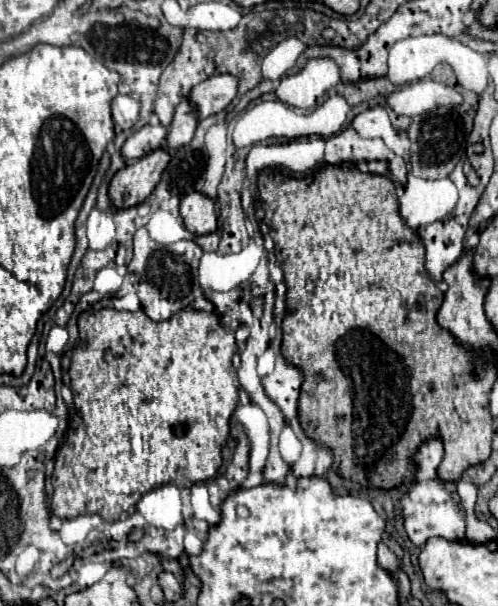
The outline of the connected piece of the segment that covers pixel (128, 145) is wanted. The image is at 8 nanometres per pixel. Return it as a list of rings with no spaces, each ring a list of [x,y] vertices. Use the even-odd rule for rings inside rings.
[[[145,125],[145,127],[141,127],[139,131],[135,131],[125,141],[125,145],[121,149],[123,159],[139,159],[139,157],[147,155],[149,151],[159,149],[165,141],[165,135],[167,135],[167,129],[163,125],[157,125],[157,127]]]

